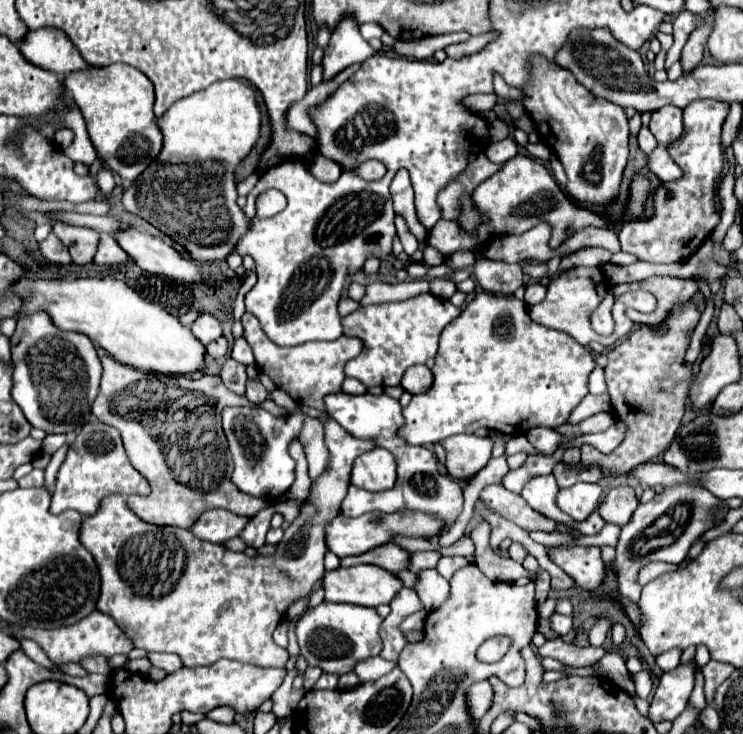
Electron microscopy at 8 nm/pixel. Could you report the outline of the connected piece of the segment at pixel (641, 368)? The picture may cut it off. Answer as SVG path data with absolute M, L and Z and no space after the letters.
M689 300L681 304L681 308L673 308L673 314L667 318L669 332L665 336L657 336L653 330L649 330L649 326L641 326L607 354L607 390L613 400L615 414L619 420L627 422L629 432L625 440L609 454L603 454L593 446L583 445L580 449L581 462L599 466L605 477L616 477L626 474L635 466L662 458L663 452L673 442L685 412L691 368L683 364L683 356L689 346L687 332L697 326L699 316L701 312Z

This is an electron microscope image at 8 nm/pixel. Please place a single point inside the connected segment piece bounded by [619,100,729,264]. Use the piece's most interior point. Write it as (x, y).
(685, 215)

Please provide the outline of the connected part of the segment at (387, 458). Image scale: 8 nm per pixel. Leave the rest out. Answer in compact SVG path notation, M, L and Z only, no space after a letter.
M375 448L363 456L359 456L353 464L351 472L351 484L363 490L379 492L379 490L389 490L395 486L397 474L395 474L395 460L393 454Z

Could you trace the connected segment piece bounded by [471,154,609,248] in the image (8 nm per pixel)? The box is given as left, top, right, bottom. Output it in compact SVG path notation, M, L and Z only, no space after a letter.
M517 154L511 160L507 160L499 172L495 172L473 191L471 199L481 214L479 232L483 242L489 240L489 236L493 234L523 234L537 226L539 222L549 222L553 226L549 246L559 248L563 240L567 240L585 226L595 228L609 226L607 216L581 208L571 198L567 198L543 162L523 154Z

